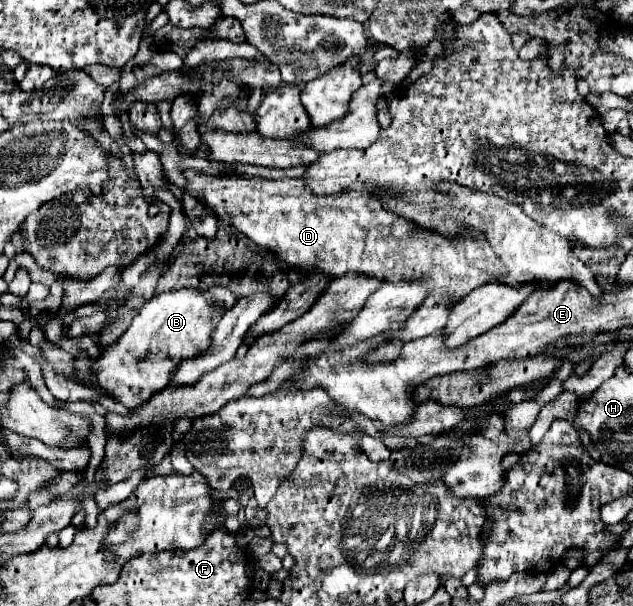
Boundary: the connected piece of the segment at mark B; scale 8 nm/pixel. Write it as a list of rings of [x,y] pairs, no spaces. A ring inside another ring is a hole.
[[[180,288],[158,294],[138,310],[130,328],[118,338],[116,344],[106,348],[106,354],[96,364],[90,364],[86,358],[76,362],[80,380],[84,382],[92,378],[124,406],[138,408],[150,396],[168,386],[172,368],[176,368],[184,356],[208,350],[208,344],[212,344],[212,332],[224,312],[224,302],[216,298],[206,300],[200,288]]]

